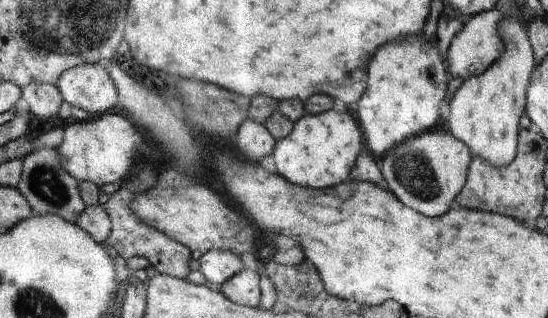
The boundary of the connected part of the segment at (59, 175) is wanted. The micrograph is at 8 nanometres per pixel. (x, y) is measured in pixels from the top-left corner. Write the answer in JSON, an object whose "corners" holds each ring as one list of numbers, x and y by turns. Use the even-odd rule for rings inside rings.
{"corners":[[56,148,32,149,22,159,22,172,16,187,30,201,37,214,57,214,68,222,76,223,77,216,85,207,78,182,63,166]]}

